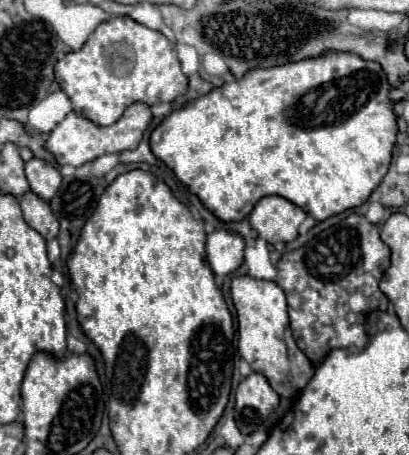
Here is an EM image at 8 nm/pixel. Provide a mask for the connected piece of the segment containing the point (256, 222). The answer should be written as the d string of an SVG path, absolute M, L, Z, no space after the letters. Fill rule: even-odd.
M278 195L262 197L248 217L252 229L256 229L258 235L270 245L278 241L288 243L296 239L298 227L304 219L306 213L298 205Z

